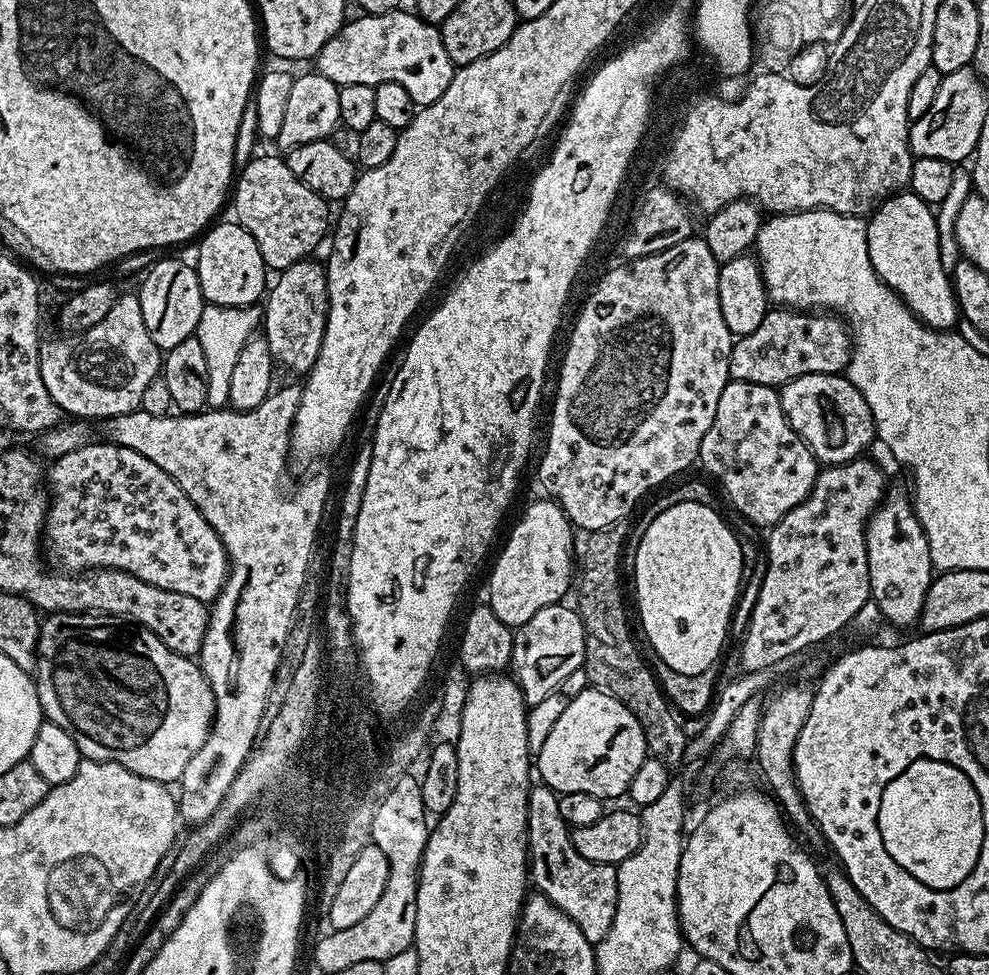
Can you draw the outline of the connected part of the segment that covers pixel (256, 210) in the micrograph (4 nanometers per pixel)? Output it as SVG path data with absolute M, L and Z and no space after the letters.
M259 156L239 169L235 177L235 219L251 234L254 242L258 242L265 269L283 270L294 266L294 262L309 259L323 240L325 243L330 232L330 204L310 190L310 186L294 178L294 170L290 170L287 159Z

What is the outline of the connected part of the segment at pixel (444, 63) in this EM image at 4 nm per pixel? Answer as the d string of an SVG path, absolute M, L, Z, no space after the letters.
M397 10L373 16L360 14L357 17L357 20L349 19L338 30L338 34L334 34L334 38L330 38L326 46L322 46L320 53L314 57L315 71L321 72L323 76L330 78L330 82L338 86L354 82L373 86L382 82L398 82L398 86L404 87L418 106L438 102L438 98L446 94L446 86L450 86L452 81L454 65L450 54L446 54L446 46L442 46L440 29L437 25L427 24L415 11Z

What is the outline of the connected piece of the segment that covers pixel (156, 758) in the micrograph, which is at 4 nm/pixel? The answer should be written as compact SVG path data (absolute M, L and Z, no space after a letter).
M53 612L45 615L40 622L40 637L36 643L34 679L43 719L49 724L62 726L62 730L66 730L66 734L74 738L83 759L118 762L118 766L126 766L126 770L165 786L175 785L180 775L186 770L186 766L190 766L190 758L194 758L194 754L202 750L202 744L206 742L212 730L212 722L216 714L214 694L210 690L208 679L204 676L204 671L200 669L199 663L180 652L170 650L150 630L125 620L123 616L109 616L94 612Z

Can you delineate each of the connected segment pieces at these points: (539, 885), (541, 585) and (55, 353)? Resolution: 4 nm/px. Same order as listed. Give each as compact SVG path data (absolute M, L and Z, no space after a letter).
M547 786L539 787L533 787L528 794L531 887L563 910L593 946L598 945L606 938L618 906L617 865L592 862L581 856L575 849L568 824L558 811L559 795Z
M543 498L537 504L532 504L524 512L524 517L512 528L512 533L508 536L508 541L504 544L504 549L500 552L500 557L496 560L496 565L492 568L492 577L488 580L488 600L487 607L502 618L502 622L509 628L515 630L521 624L530 622L542 606L561 603L568 592L568 587L574 584L574 568L572 572L572 532L573 525L567 516L560 509L560 505L551 498Z
M121 295L98 326L63 338L41 343L40 369L50 398L58 402L61 413L69 412L69 417L111 418L135 412L146 386L161 375L162 350L154 346L154 338L150 338L146 322L142 322L139 295Z

